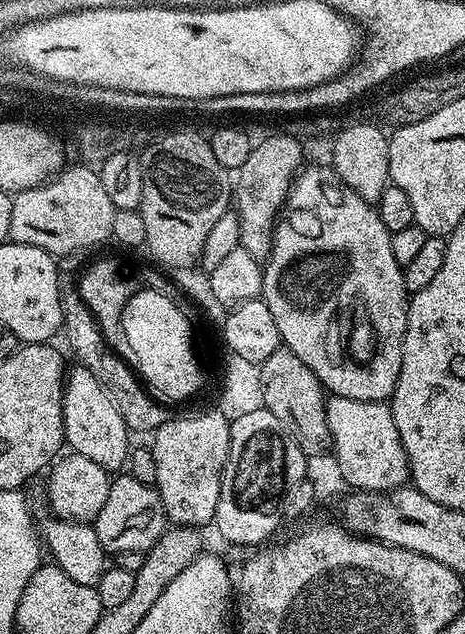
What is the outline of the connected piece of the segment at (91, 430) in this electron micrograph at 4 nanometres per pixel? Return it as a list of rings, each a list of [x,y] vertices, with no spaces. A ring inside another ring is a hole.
[[[77,364],[74,367],[68,371],[63,396],[63,424],[68,449],[79,456],[87,456],[87,460],[95,460],[95,464],[104,470],[120,471],[129,461],[131,431],[123,416],[119,416],[115,404],[107,400],[107,392],[103,392],[99,380],[95,380],[85,366]]]

